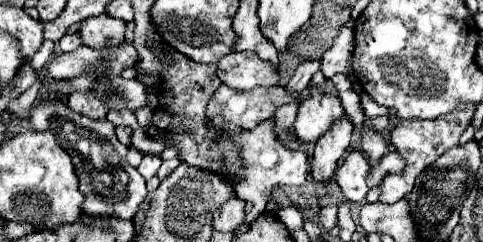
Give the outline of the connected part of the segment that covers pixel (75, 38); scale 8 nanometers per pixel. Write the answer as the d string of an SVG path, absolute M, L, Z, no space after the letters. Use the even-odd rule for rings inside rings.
M74 33L74 35L64 35L64 37L60 39L60 49L62 49L62 51L74 51L74 49L78 49L80 45L82 45L82 39L80 39L78 33Z

